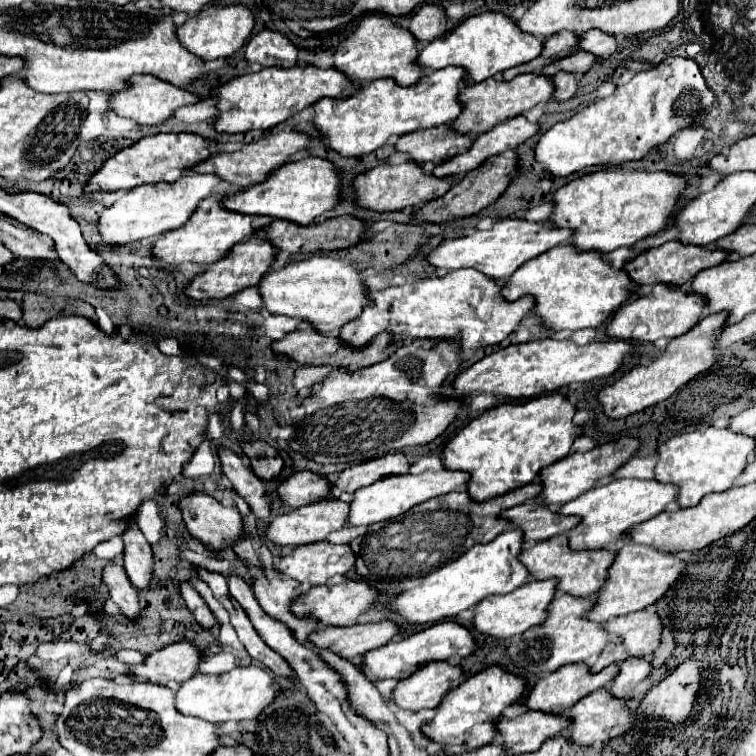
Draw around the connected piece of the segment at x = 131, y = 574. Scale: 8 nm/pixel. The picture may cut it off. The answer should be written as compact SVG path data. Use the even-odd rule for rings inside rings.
M136 521L130 523L124 539L124 569L128 573L128 579L132 585L140 591L148 591L152 583L152 567L154 567L154 553L144 535L138 531Z

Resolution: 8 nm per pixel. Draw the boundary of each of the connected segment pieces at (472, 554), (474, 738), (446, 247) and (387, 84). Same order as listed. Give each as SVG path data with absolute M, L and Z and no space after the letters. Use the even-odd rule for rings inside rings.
M510 529L498 535L486 545L474 545L454 563L448 563L424 577L420 587L404 591L390 607L396 609L408 623L436 623L442 619L456 617L460 611L474 607L482 599L498 593L510 593L526 585L532 575L526 571L526 565L518 559L522 553L522 531Z
M498 665L486 667L484 671L468 677L462 685L450 691L450 695L446 695L446 699L438 705L436 717L430 723L422 725L422 733L432 741L444 743L448 747L462 743L468 743L470 749L490 745L498 735L494 723L502 717L502 711L506 707L524 697L524 691L526 691L526 679L522 675L508 673L504 667Z
M500 219L496 221L490 229L486 231L474 231L470 235L458 237L458 239L448 239L440 247L436 247L430 255L428 261L438 267L438 269L462 269L462 267L472 267L482 273L486 273L492 279L506 281L522 263L528 263L536 255L556 247L564 245L572 239L570 229L562 227L552 227L550 221L528 221L528 219Z
M446 67L442 71L426 71L426 75L410 87L398 87L394 79L378 79L364 85L358 93L344 99L320 99L314 103L314 123L324 133L326 147L336 149L344 157L358 157L376 151L390 137L400 137L416 129L428 129L454 121L462 111L458 99L462 79L466 71L462 67Z

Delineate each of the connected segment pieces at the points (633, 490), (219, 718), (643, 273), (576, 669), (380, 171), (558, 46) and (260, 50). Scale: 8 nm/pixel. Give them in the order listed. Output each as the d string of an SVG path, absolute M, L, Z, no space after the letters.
M612 479L604 485L590 489L574 501L564 503L558 511L562 515L580 515L582 521L568 533L568 541L572 549L604 549L612 543L622 543L622 535L630 531L630 527L652 519L654 515L666 511L666 505L674 503L678 495L678 487L672 483L658 483L656 479Z
M258 665L236 667L228 673L206 675L196 673L184 681L176 693L176 709L184 715L194 715L212 723L224 723L230 719L254 719L264 711L280 693L280 685L274 677Z
M668 241L660 247L648 249L644 253L640 253L638 257L634 257L630 263L624 265L626 273L630 275L630 279L634 283L640 285L652 285L652 283L668 283L668 285L686 285L688 281L692 281L702 269L720 265L722 261L726 261L730 255L726 255L726 251L710 251L708 247L700 247L700 245L684 245L680 241Z
M570 663L566 667L560 667L558 671L552 671L546 677L538 679L534 689L528 693L526 699L522 699L522 703L530 709L538 709L538 711L546 711L546 713L564 713L566 709L574 707L574 703L578 703L582 697L590 695L592 691L596 691L600 687L608 687L610 679L614 679L614 671L618 671L618 663L604 667L598 673L590 671L590 667L586 663Z
M380 163L378 167L362 173L356 177L356 201L362 207L374 209L374 211L396 211L396 209L414 209L416 205L428 203L430 199L438 199L442 193L452 187L456 177L446 179L434 179L430 171L422 163L402 163L402 165L388 165Z
M560 31L552 37L548 37L544 41L544 51L538 59L530 61L530 63L522 63L518 67L512 67L512 69L506 69L504 71L504 79L510 81L514 79L516 75L522 75L522 73L538 73L542 71L542 67L550 65L550 63L556 63L558 59L564 59L566 55L574 53L574 43L578 43L578 35L570 33L570 31Z
M264 29L250 37L246 43L246 59L250 63L262 63L264 67L278 65L278 67L294 67L296 65L298 49L296 45L280 31Z

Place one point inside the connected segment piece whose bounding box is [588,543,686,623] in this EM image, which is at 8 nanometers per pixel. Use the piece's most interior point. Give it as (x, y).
(640, 576)

